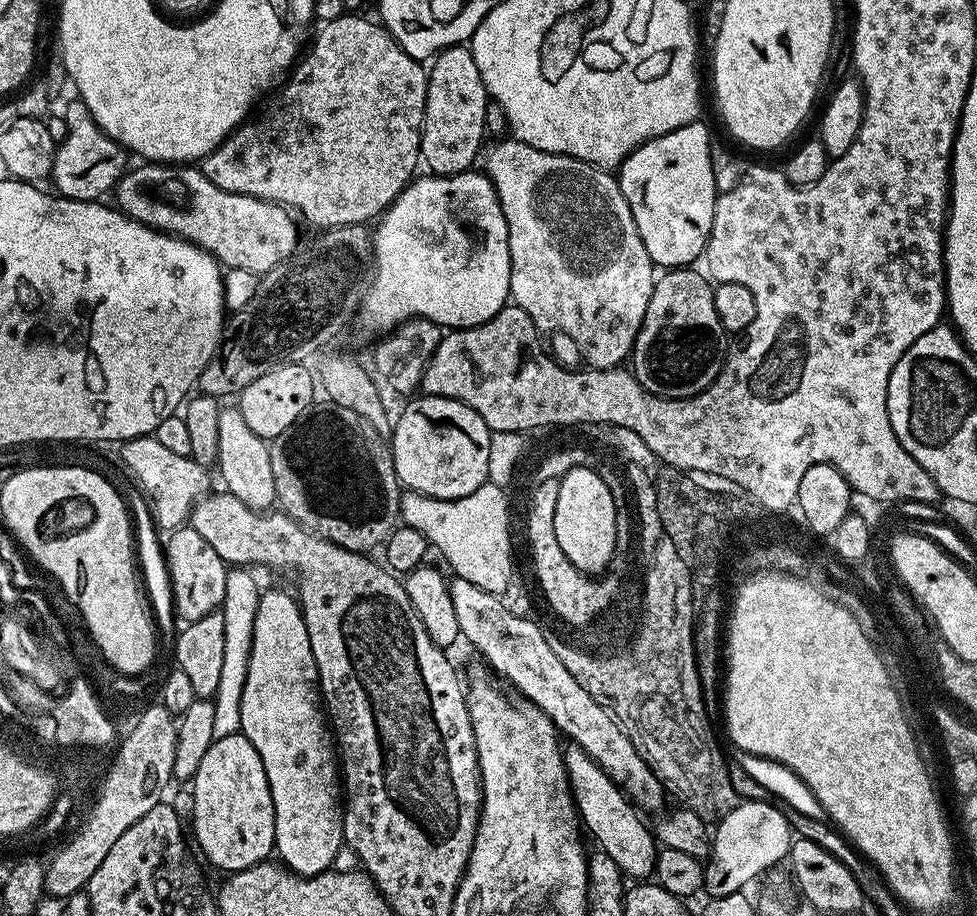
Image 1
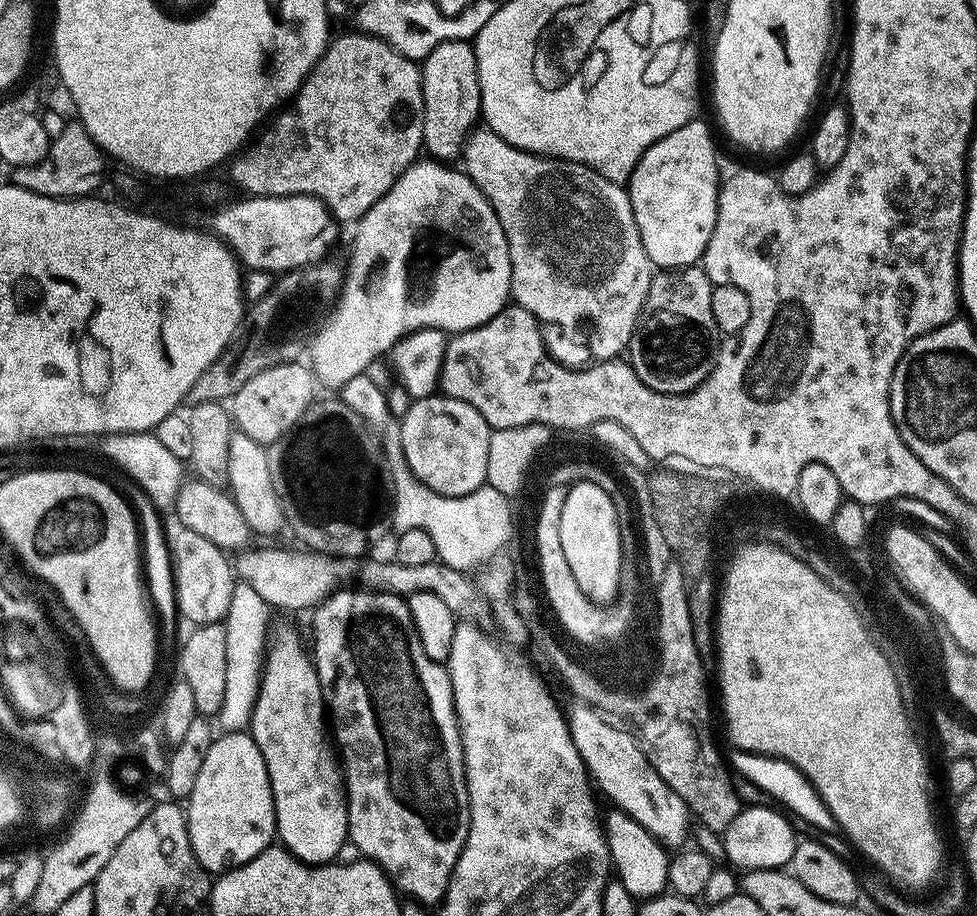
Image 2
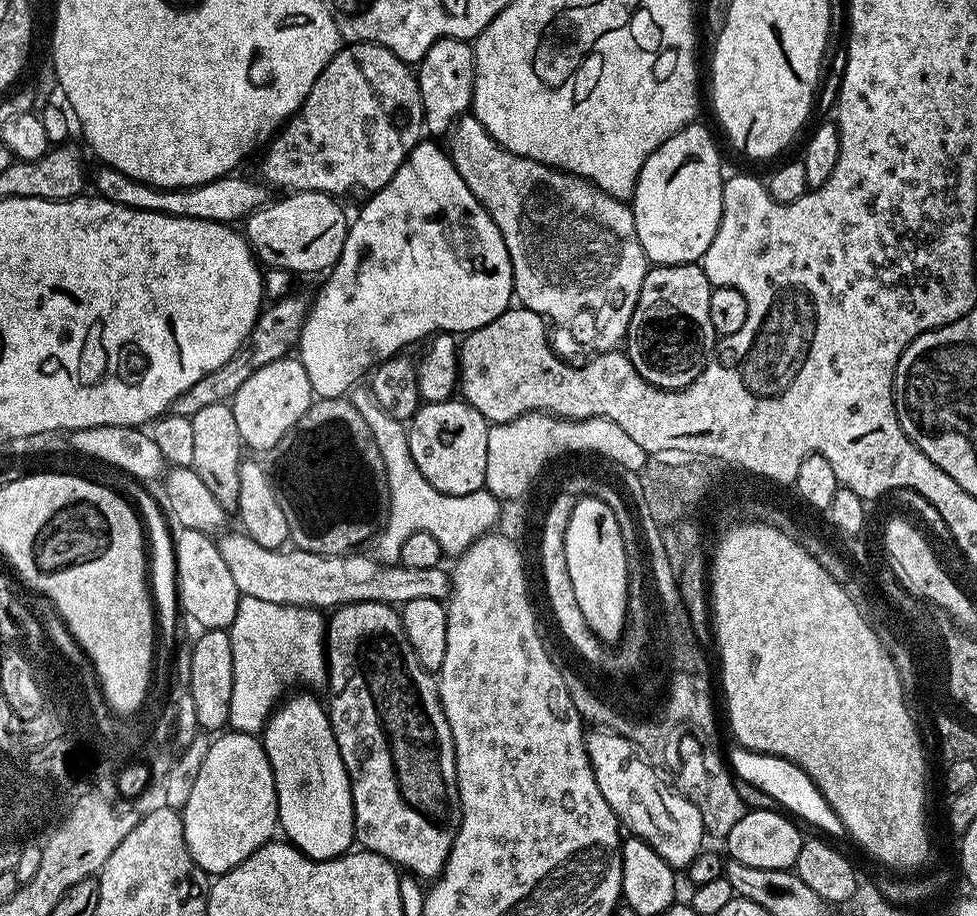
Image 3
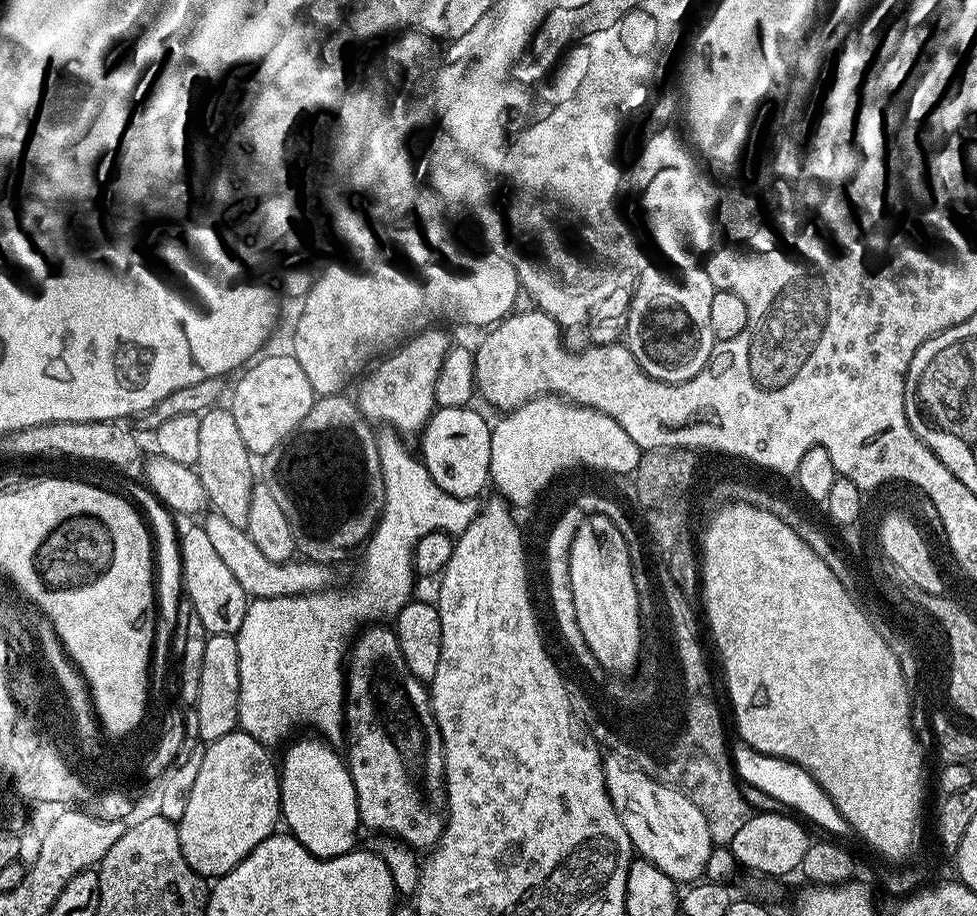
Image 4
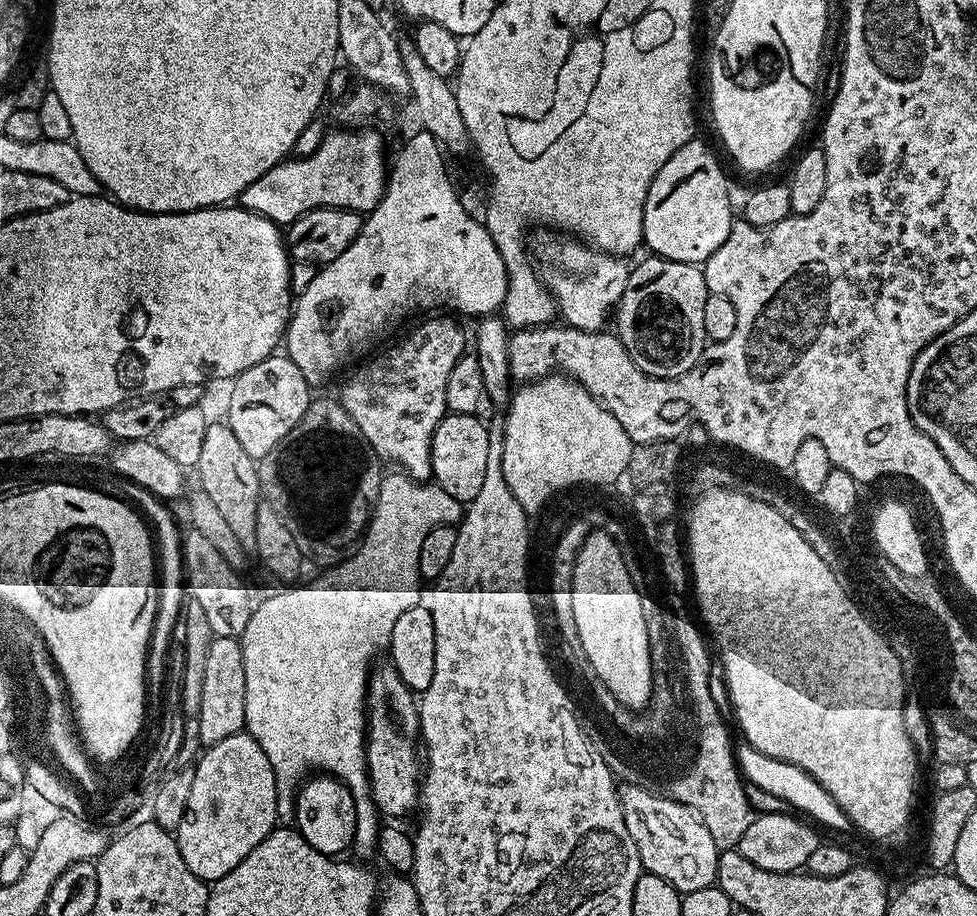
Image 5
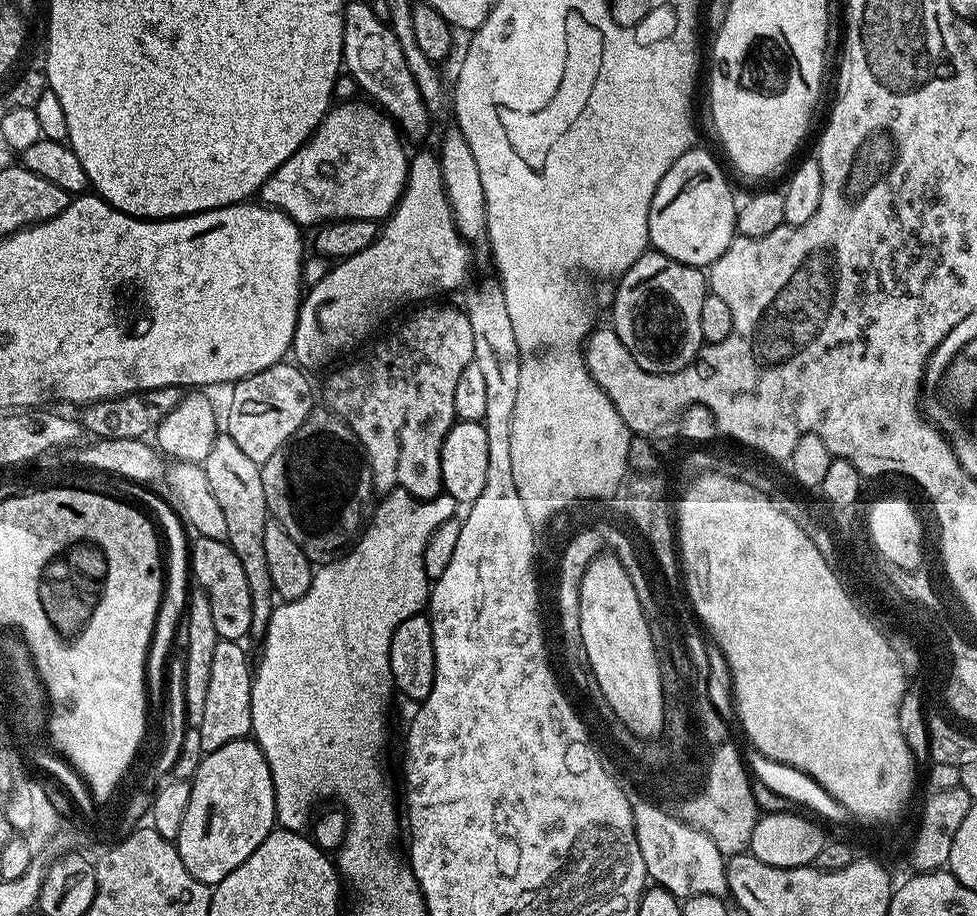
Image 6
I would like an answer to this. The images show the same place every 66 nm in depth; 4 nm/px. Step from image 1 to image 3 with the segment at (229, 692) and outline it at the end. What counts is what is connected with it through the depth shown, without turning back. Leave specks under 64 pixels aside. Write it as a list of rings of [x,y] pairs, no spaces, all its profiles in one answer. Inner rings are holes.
[[[241,596],[238,602],[238,614],[231,628],[227,629],[227,633],[230,638],[230,650],[234,654],[234,690],[230,693],[230,718],[228,719],[228,728],[231,731],[263,733],[264,725],[268,723],[268,718],[272,715],[278,701],[289,690],[297,686],[307,686],[312,690],[325,687],[328,679],[326,616],[321,609],[262,602],[262,598]]]

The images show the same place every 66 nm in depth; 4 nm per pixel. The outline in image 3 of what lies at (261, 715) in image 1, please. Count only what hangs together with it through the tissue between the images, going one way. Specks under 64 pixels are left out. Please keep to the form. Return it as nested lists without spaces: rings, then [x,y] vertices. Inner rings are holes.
[[[300,690],[292,695],[283,702],[277,703],[262,733],[264,753],[274,774],[276,801],[280,815],[278,828],[281,833],[285,832],[288,835],[285,836],[287,843],[293,844],[297,850],[306,853],[311,860],[332,860],[335,856],[345,855],[353,847],[356,839],[352,783],[346,766],[342,762],[342,754],[334,738],[332,723],[328,720],[321,697],[319,700],[316,697],[319,695],[308,690]]]

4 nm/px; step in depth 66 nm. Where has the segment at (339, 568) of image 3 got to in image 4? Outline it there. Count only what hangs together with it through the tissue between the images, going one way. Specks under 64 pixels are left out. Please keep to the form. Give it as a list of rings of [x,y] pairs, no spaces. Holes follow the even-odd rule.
[[[215,514],[203,517],[202,527],[210,537],[214,551],[221,556],[222,562],[234,578],[238,578],[238,586],[249,598],[261,600],[262,598],[282,598],[283,596],[304,596],[307,592],[323,592],[331,589],[333,569],[326,564],[313,564],[312,561],[303,558],[287,560],[285,564],[270,562],[270,558],[264,557],[250,542],[250,538],[234,522],[226,522],[226,518]],[[208,516],[208,517],[207,517]]]

